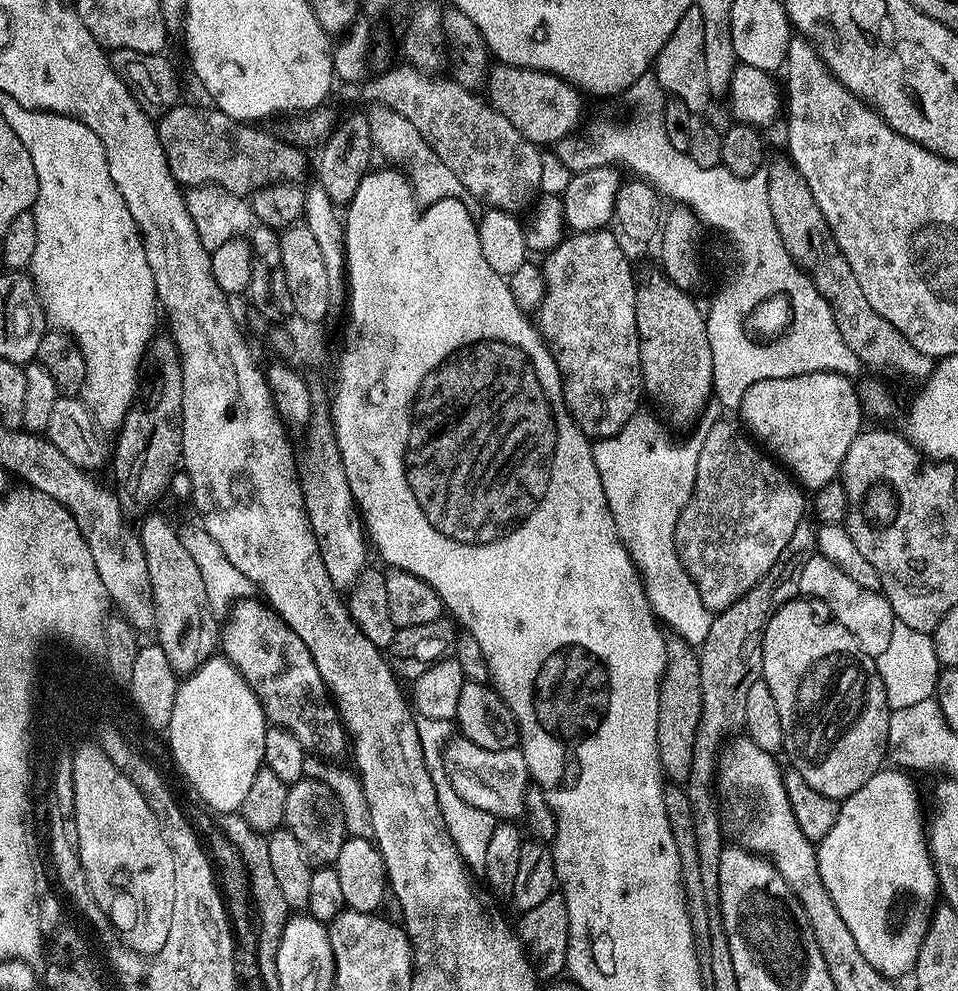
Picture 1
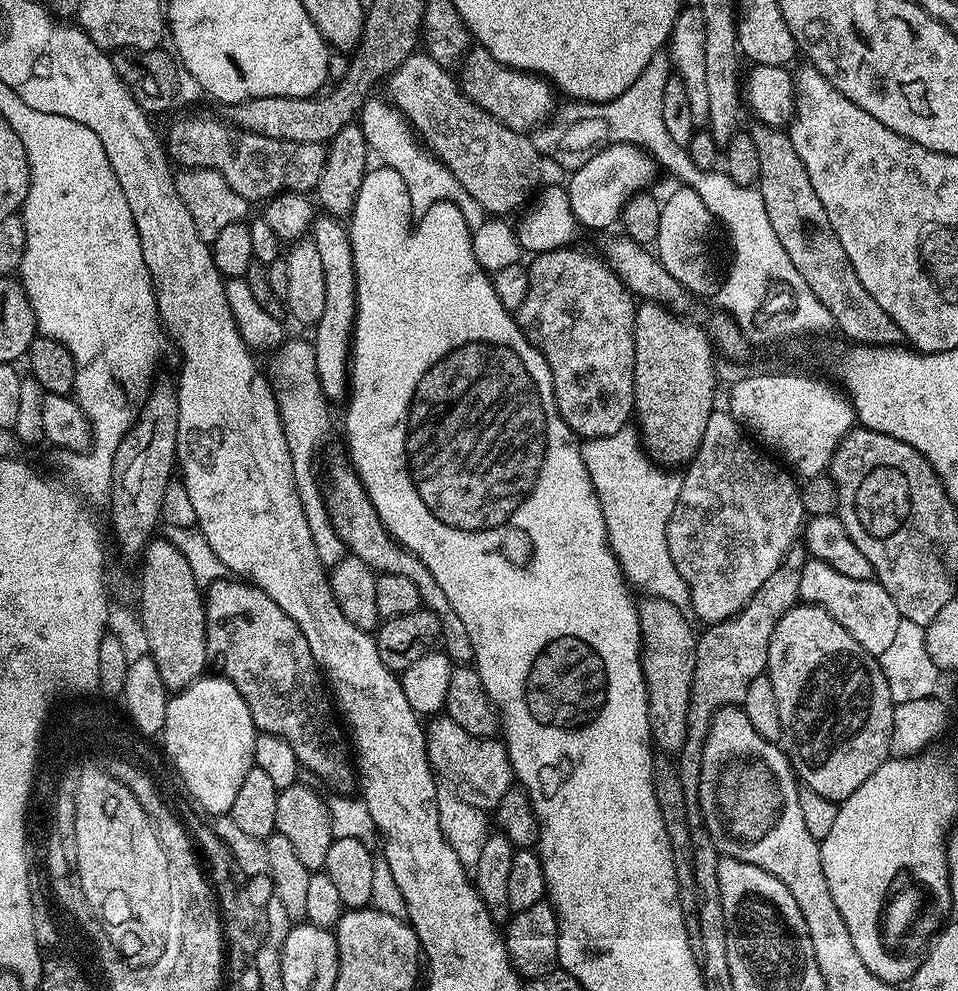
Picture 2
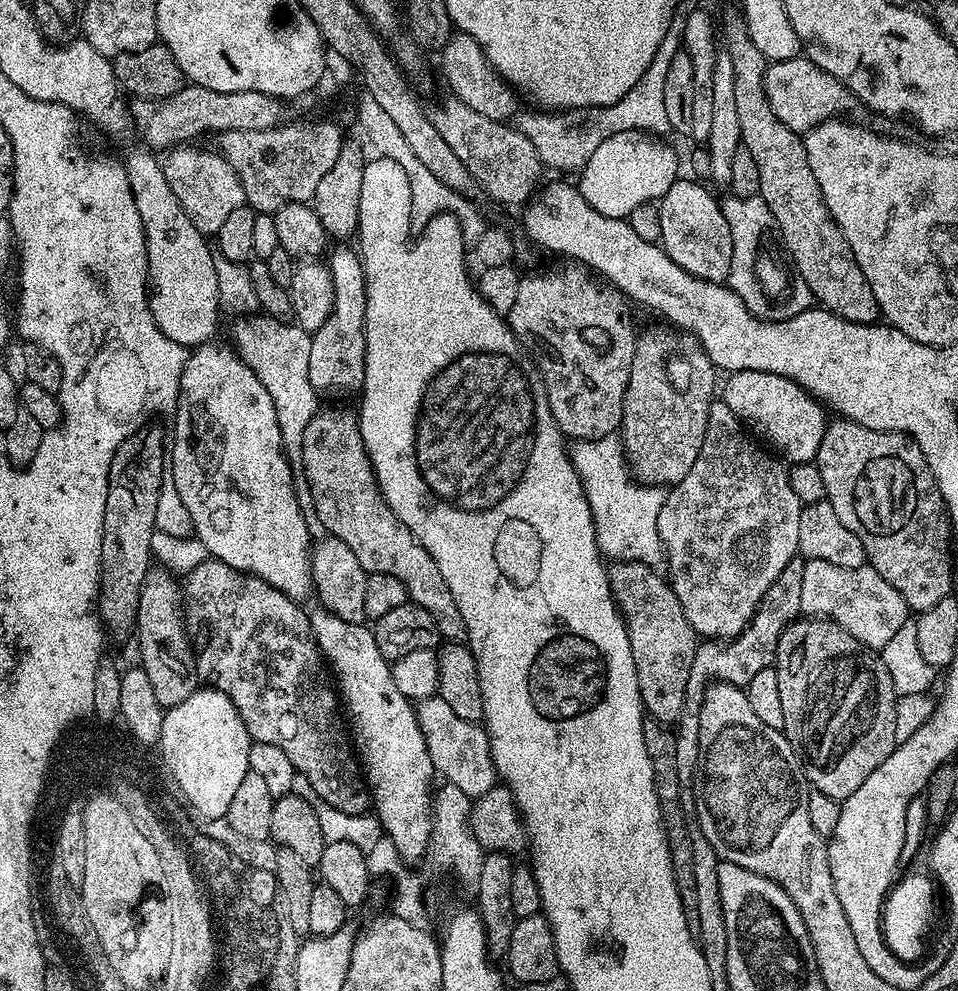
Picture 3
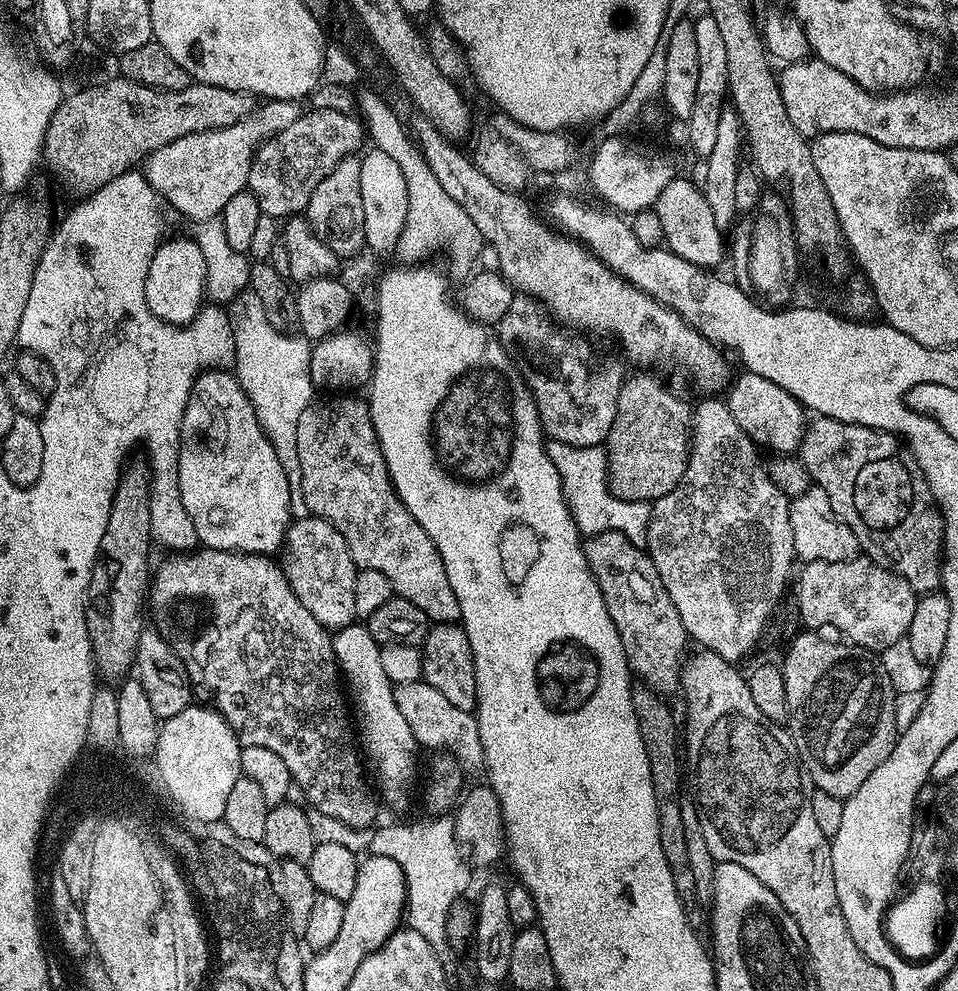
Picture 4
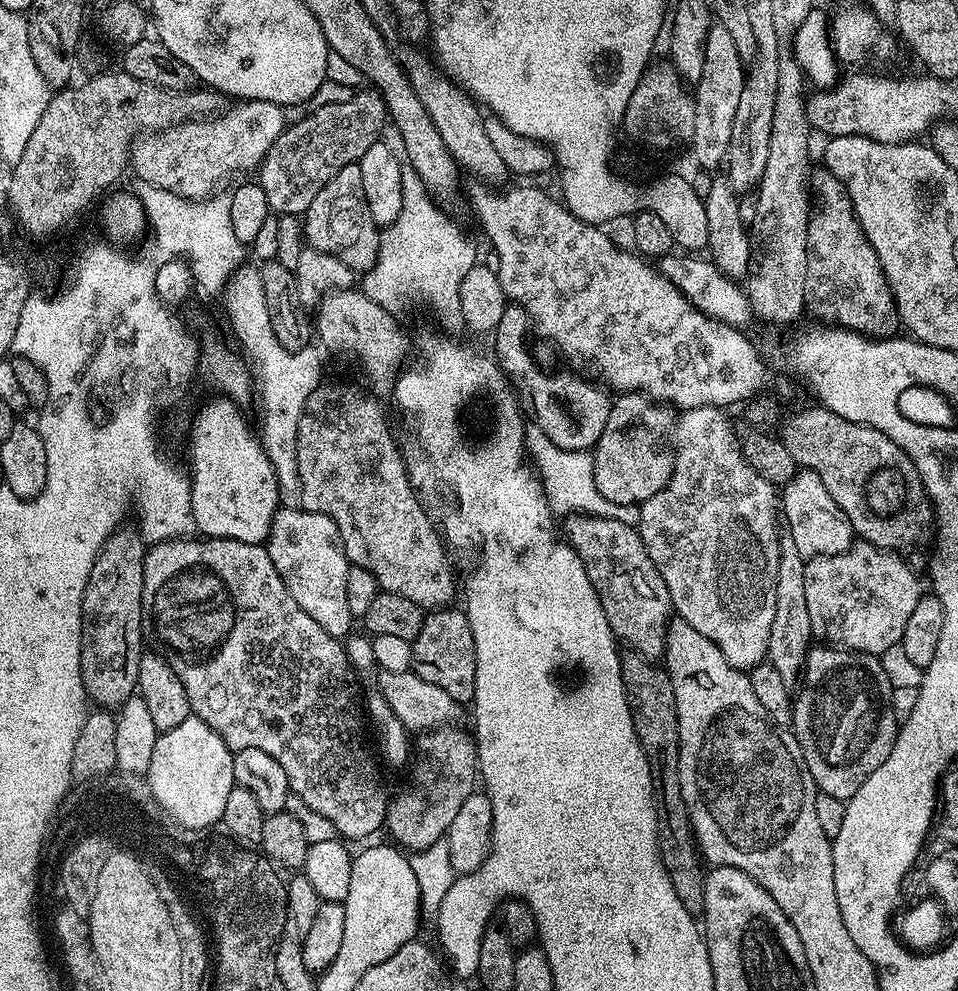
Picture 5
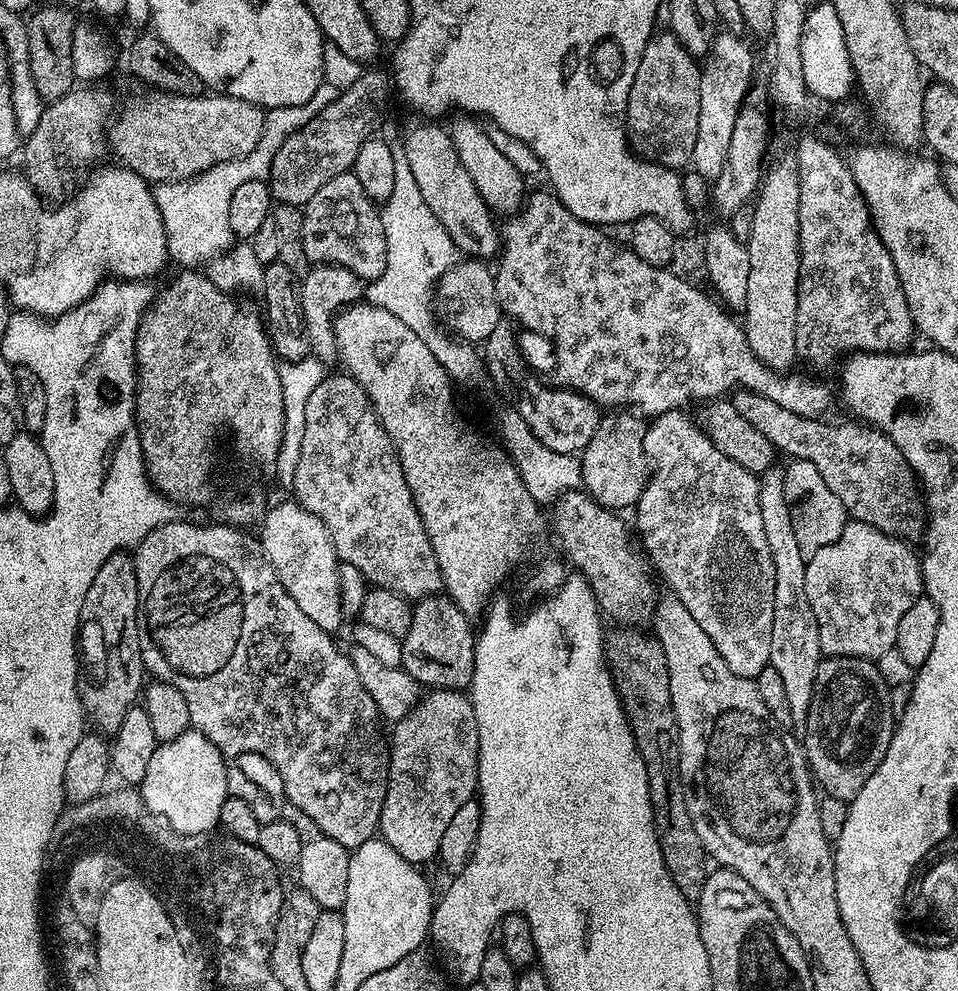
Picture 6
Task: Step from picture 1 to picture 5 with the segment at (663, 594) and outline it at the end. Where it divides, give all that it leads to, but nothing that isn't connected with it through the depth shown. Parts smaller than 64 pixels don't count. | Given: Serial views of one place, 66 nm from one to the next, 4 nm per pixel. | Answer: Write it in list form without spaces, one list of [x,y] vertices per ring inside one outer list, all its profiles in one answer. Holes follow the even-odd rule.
[[[533,434],[527,437],[526,455],[540,478],[540,485],[544,487],[544,496],[548,500],[548,505],[552,507],[557,517],[564,518],[569,514],[614,516],[618,522],[639,525],[639,507],[606,502],[606,498],[598,494],[598,486],[594,484],[594,462],[591,451],[562,450],[562,446],[554,446],[550,438]]]

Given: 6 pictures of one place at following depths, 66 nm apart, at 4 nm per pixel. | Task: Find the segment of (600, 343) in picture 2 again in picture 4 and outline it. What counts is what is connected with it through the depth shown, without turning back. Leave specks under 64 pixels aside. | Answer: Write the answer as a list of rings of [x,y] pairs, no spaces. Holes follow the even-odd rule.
[[[516,294],[494,331],[505,346],[525,348],[529,358],[544,371],[544,376],[529,375],[527,381],[545,433],[570,446],[603,445],[610,434],[610,426],[614,426],[614,414],[618,414],[618,394],[626,379],[625,361],[596,356],[588,341],[591,339],[577,338],[564,330],[556,332],[555,327],[553,317],[540,301]]]

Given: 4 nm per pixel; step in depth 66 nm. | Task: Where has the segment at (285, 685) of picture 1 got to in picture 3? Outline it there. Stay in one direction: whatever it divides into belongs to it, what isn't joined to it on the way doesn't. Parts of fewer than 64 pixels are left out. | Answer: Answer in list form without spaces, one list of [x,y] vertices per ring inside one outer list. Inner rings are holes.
[[[207,558],[182,580],[184,618],[198,649],[196,671],[216,691],[226,694],[240,712],[248,735],[255,742],[278,746],[294,762],[297,773],[313,787],[315,799],[335,810],[362,815],[370,808],[370,793],[362,765],[346,731],[342,704],[330,679],[326,661],[312,633],[312,621],[301,605],[262,578],[234,570],[226,562]]]

